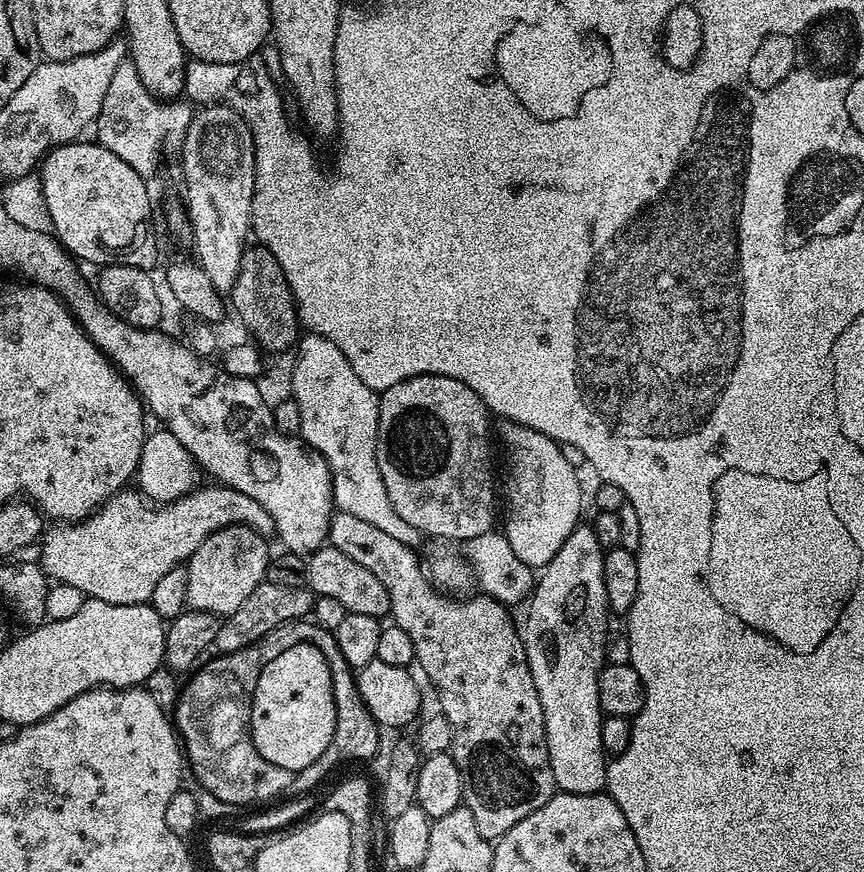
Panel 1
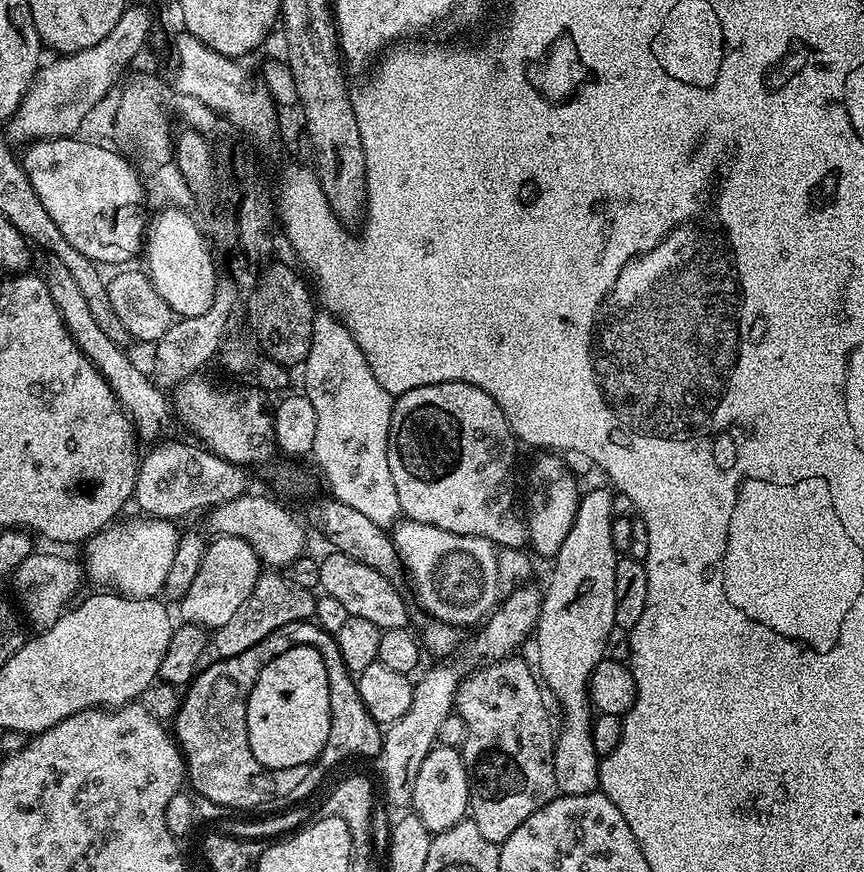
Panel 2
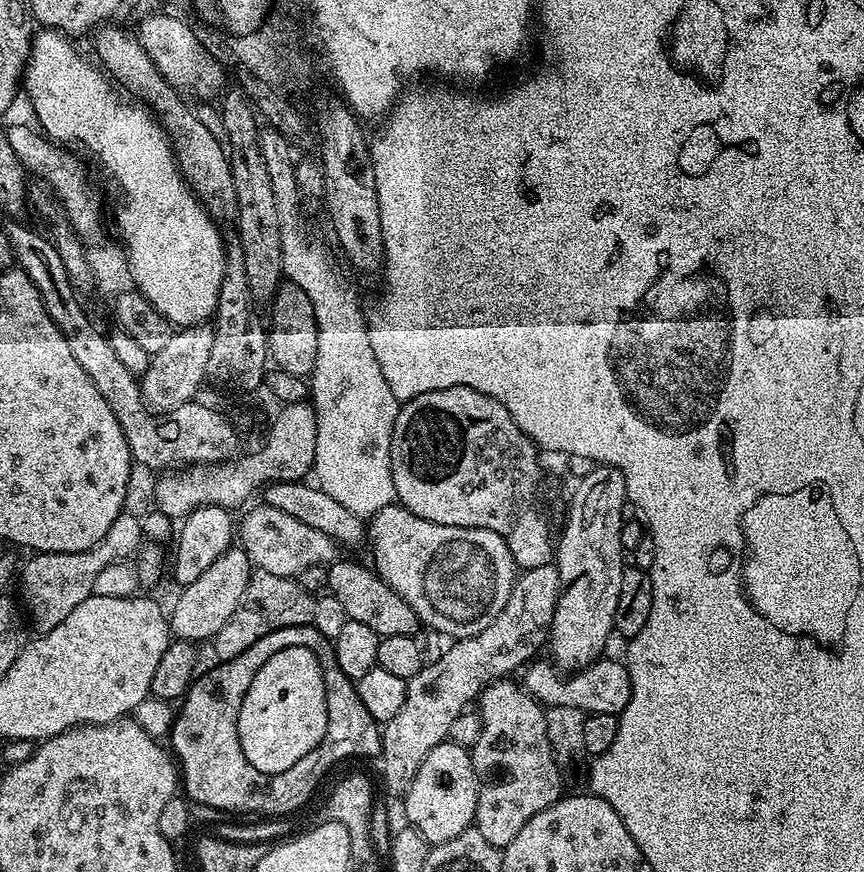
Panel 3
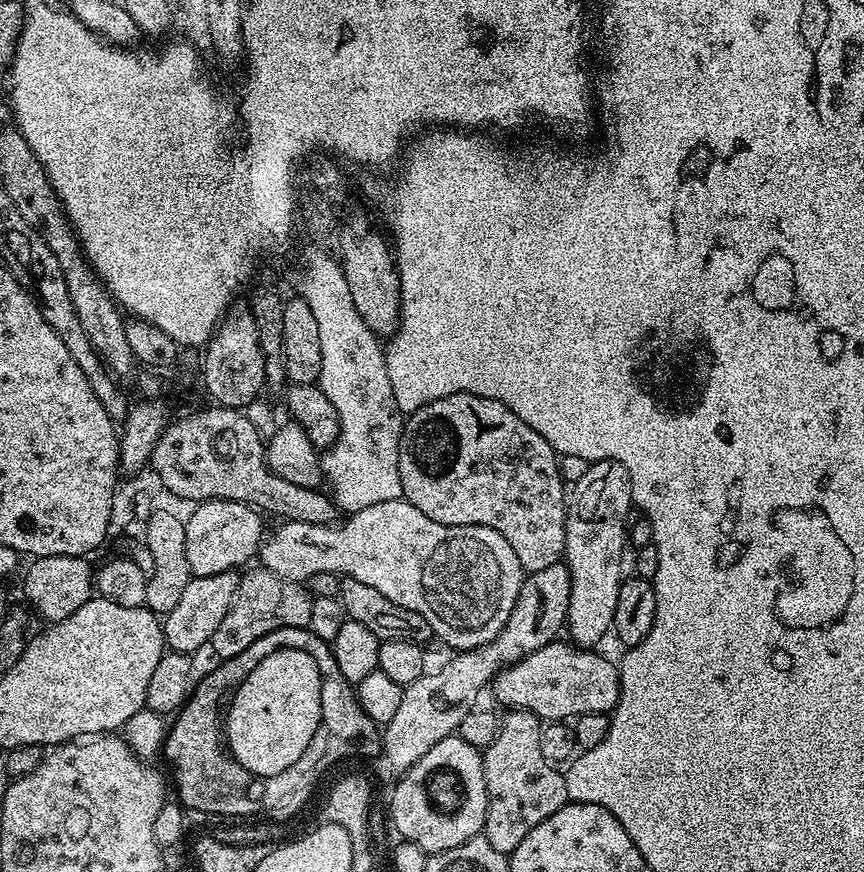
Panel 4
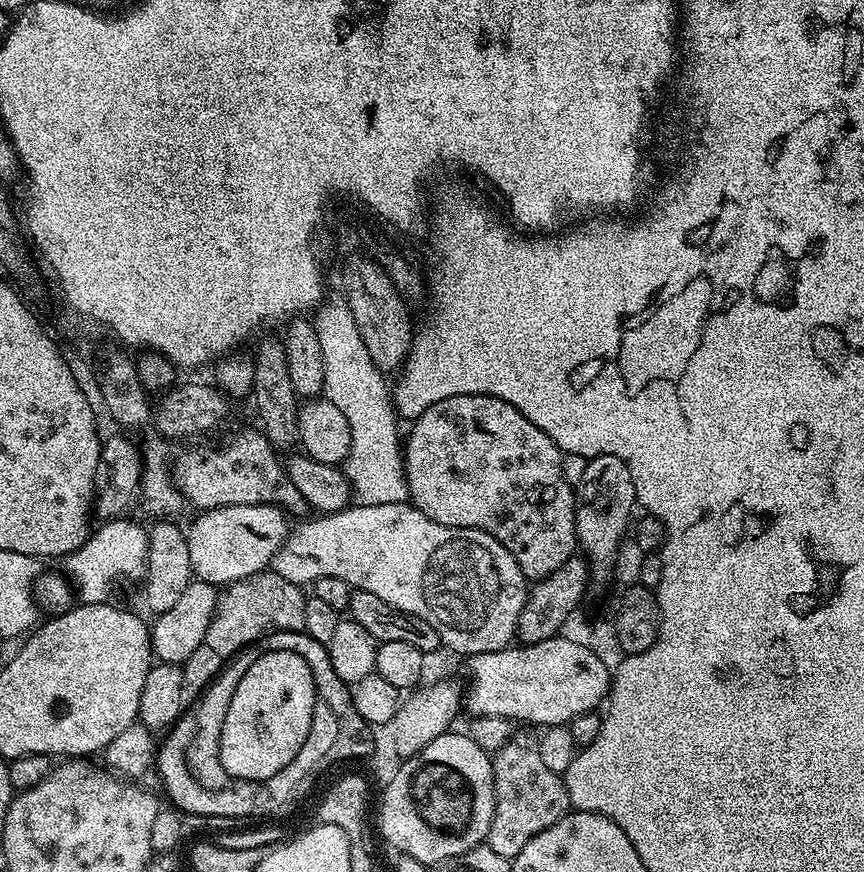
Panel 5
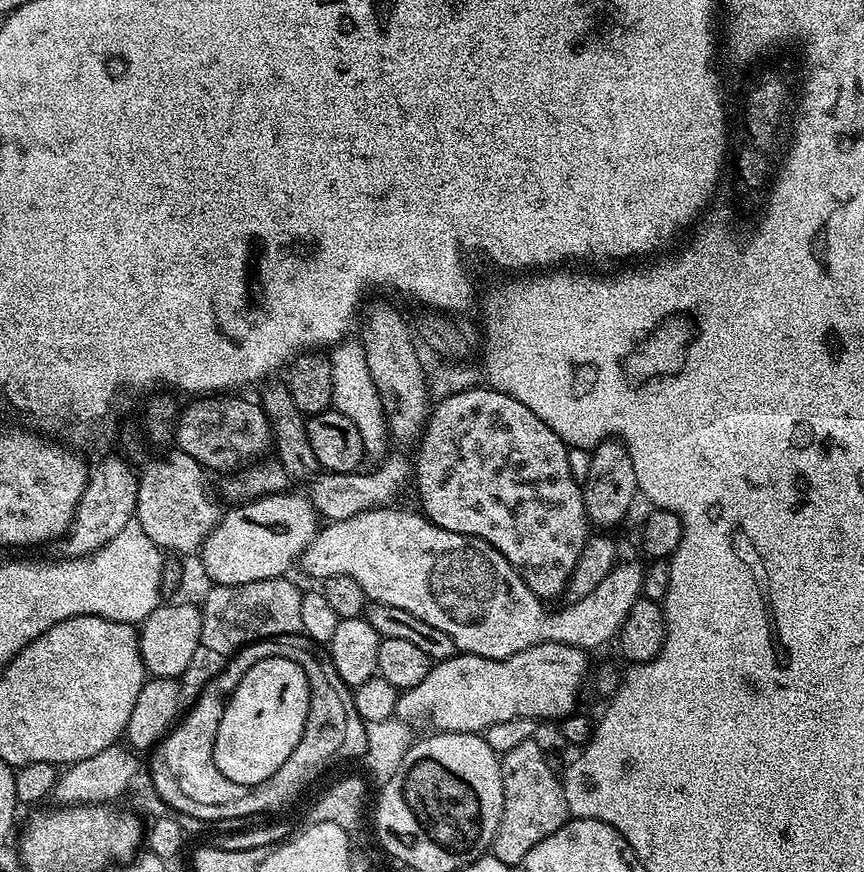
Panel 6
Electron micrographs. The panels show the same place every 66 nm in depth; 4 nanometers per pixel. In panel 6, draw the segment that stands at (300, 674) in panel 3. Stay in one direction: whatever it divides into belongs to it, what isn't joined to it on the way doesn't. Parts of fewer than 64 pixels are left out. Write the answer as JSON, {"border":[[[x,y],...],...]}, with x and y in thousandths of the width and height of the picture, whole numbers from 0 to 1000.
{"border":[[[313,753],[294,759],[289,768],[275,782],[259,808],[257,828],[252,828],[250,850],[245,852],[245,873],[266,897],[301,900],[308,896],[332,870],[339,869],[345,851],[354,833],[354,819],[359,810],[356,779],[343,759],[333,755]]]}

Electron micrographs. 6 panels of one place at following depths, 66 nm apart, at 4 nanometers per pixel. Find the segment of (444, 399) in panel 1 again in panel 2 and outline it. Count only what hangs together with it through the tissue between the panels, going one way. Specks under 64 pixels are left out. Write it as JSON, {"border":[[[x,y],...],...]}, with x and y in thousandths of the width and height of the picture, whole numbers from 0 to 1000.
{"border":[[[539,438],[470,447],[455,458],[449,499],[449,534],[459,567],[457,581],[473,596],[521,608],[521,612],[557,615],[579,628],[605,630],[611,624],[611,611],[603,588],[597,588],[597,513],[593,490],[563,447]]]}

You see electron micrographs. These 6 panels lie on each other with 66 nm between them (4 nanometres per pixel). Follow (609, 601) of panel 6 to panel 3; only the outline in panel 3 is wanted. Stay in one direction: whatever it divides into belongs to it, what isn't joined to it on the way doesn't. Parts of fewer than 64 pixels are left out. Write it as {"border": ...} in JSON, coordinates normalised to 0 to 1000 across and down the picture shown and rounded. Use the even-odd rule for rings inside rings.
{"border":[[[304,576],[297,577],[297,583],[288,581],[287,588],[282,592],[282,597],[275,601],[275,619],[292,643],[293,653],[307,656],[308,658],[322,658],[323,661],[346,662],[354,649],[376,649],[384,646],[391,638],[391,625],[389,620],[377,617],[368,608],[362,608],[360,603],[354,603],[351,599],[345,599],[345,594],[336,594],[336,589],[326,589],[326,585],[317,585],[313,579]],[[461,576],[438,585],[429,593],[424,606],[424,619],[427,625],[431,623],[433,655],[480,700],[487,717],[495,719],[497,716],[517,732],[534,734],[558,727],[558,722],[581,704],[593,680],[593,671],[597,669],[597,644],[586,622],[572,612],[572,608],[493,599],[493,594],[484,594],[484,589],[470,585]]]}

